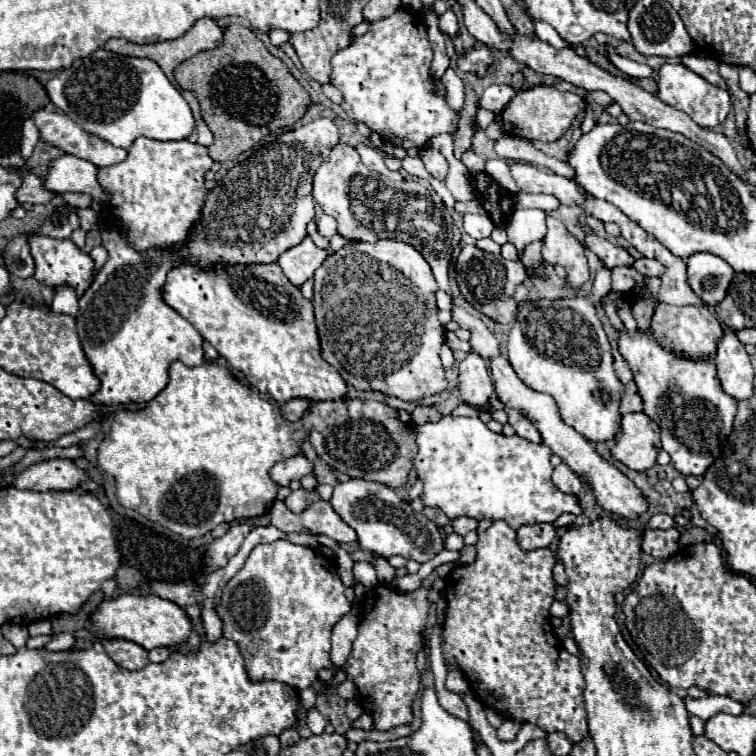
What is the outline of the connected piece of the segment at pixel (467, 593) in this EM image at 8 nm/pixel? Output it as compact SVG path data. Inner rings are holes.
M496 520L492 526L478 534L476 562L456 566L444 578L446 614L442 626L442 656L448 670L462 670L470 688L482 706L518 722L532 722L542 730L564 732L570 742L580 742L588 736L586 710L584 710L584 678L580 660L560 648L560 640L550 626L550 604L556 594L552 568L554 554L548 548L524 552L518 546L516 532L504 522Z

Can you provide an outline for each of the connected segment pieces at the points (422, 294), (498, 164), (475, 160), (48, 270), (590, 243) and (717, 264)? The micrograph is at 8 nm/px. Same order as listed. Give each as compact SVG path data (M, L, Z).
M378 240L374 244L350 242L342 250L330 254L316 270L314 278L312 300L322 354L350 386L356 390L378 390L402 400L426 398L448 386L438 356L440 346L444 344L444 328L438 322L434 298L438 286L428 262L412 244L398 240Z
M496 158L496 160L488 160L486 162L486 174L490 174L504 190L516 194L518 188L516 188L516 182L514 178L510 176L510 168L508 164L502 160L502 158Z
M472 150L462 154L462 162L472 170L472 172L482 172L484 170L484 160L480 156L476 156Z
M32 236L30 238L30 250L34 256L34 264L36 264L34 278L40 284L46 284L54 290L60 286L72 286L76 290L78 298L92 284L94 274L96 274L94 260L86 252L82 252L70 238L68 240L56 240L56 238L48 238L48 236Z
M586 228L586 246L604 262L604 266L614 268L614 266L632 266L634 260L616 260L618 252L626 252L622 246L616 246L604 238L594 236L588 228Z
M694 254L686 260L690 288L708 304L716 306L724 300L726 290L732 282L734 270L728 262L714 254Z

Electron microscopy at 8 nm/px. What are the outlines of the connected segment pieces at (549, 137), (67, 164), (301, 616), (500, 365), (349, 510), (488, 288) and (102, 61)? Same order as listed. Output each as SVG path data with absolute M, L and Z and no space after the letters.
M536 84L528 90L520 90L500 112L500 120L502 120L502 132L508 136L516 136L516 138L526 138L530 142L538 140L538 142L554 142L558 140L562 134L566 134L566 130L572 126L574 118L586 108L586 100L574 92L562 92L554 86L544 86L544 84Z
M66 154L50 164L50 170L46 176L46 188L58 194L64 194L64 192L90 194L92 208L96 212L102 212L108 206L108 192L100 188L100 182L96 180L96 172L98 168L92 162Z
M288 540L258 544L242 570L226 584L218 614L224 622L224 638L234 640L244 656L250 680L276 680L296 690L308 688L316 682L322 668L332 670L330 634L340 616L350 612L350 602L344 596L344 584L336 572L336 562L326 558L320 550L296 546Z
M454 304L454 310L452 310L452 318L466 330L470 330L472 338L470 338L470 344L472 348L480 354L480 356L488 356L490 358L490 368L492 368L492 380L494 380L494 390L498 394L498 400L508 406L508 408L516 408L520 414L528 416L528 420L532 420L532 424L538 428L538 432L542 434L542 442L546 446L550 446L552 454L560 456L560 460L564 464L568 464L572 468L572 472L576 472L584 482L590 482L590 488L594 492L594 498L596 502L606 510L606 512L612 512L624 520L634 520L638 516L642 516L646 510L648 510L648 500L642 496L640 488L626 476L622 474L612 462L604 460L596 448L592 446L592 442L588 442L584 436L580 436L574 428L570 428L568 424L564 424L564 420L560 418L558 414L558 406L554 402L552 396L548 394L542 394L542 392L536 392L532 388L528 388L514 372L514 368L510 366L510 362L507 358L504 358L498 350L498 340L496 336L484 326L484 322L476 316L470 316L464 308L456 306Z
M362 478L340 482L334 488L330 504L336 510L336 514L350 528L356 530L362 550L368 550L372 554L378 554L384 558L402 556L406 560L412 558L422 564L422 562L432 560L444 548L442 536L440 536L436 524L426 520L420 512L414 512L410 508L410 504L406 504L402 498L398 498L396 492L384 484L368 482Z
M536 240L528 246L524 246L524 254L522 254L522 262L510 262L510 260L504 260L502 256L494 256L490 252L484 252L480 250L478 246L462 246L462 252L456 260L456 284L462 292L462 296L466 298L468 304L472 304L478 312L482 312L484 316L492 318L494 322L498 324L510 324L516 316L516 300L512 298L514 294L514 288L524 282L524 278L528 276L526 274L526 268L534 266L536 262L544 260L542 258L542 244L544 240Z
M100 48L70 68L60 70L46 84L46 90L50 100L80 124L80 128L124 150L128 150L138 136L152 140L186 140L196 126L188 102L150 58L130 58Z

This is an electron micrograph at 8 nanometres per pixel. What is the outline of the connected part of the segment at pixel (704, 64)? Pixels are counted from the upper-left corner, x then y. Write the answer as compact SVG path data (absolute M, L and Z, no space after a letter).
M690 54L690 56L682 58L682 64L688 66L690 70L694 70L696 74L700 74L702 78L706 78L710 84L726 88L724 78L718 74L718 62L716 60L712 60L712 58L700 58L700 56Z

